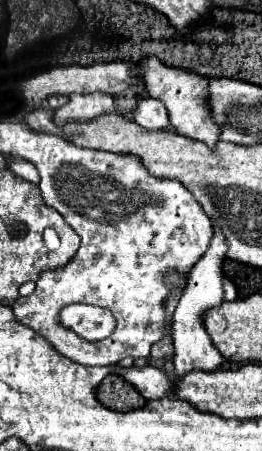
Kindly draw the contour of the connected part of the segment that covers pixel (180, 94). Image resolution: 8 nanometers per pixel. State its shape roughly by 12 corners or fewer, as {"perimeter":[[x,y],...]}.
{"perimeter":[[139,64],[149,96],[165,102],[173,128],[213,148],[207,78]]}

